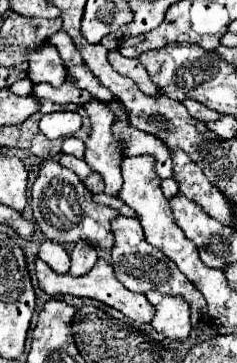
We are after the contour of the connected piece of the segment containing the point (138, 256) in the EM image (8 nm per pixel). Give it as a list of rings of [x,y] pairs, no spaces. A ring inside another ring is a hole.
[[[116,216],[112,220],[112,232],[114,232],[114,250],[112,250],[112,268],[116,278],[128,286],[132,292],[138,294],[146,294],[150,290],[156,292],[166,292],[170,296],[184,296],[184,300],[190,304],[192,310],[192,328],[200,330],[210,322],[208,316],[208,306],[204,296],[198,292],[198,288],[194,288],[188,278],[176,268],[176,264],[168,258],[164,258],[164,254],[158,248],[152,248],[152,244],[146,242],[142,226],[136,218],[124,218],[124,216]]]

